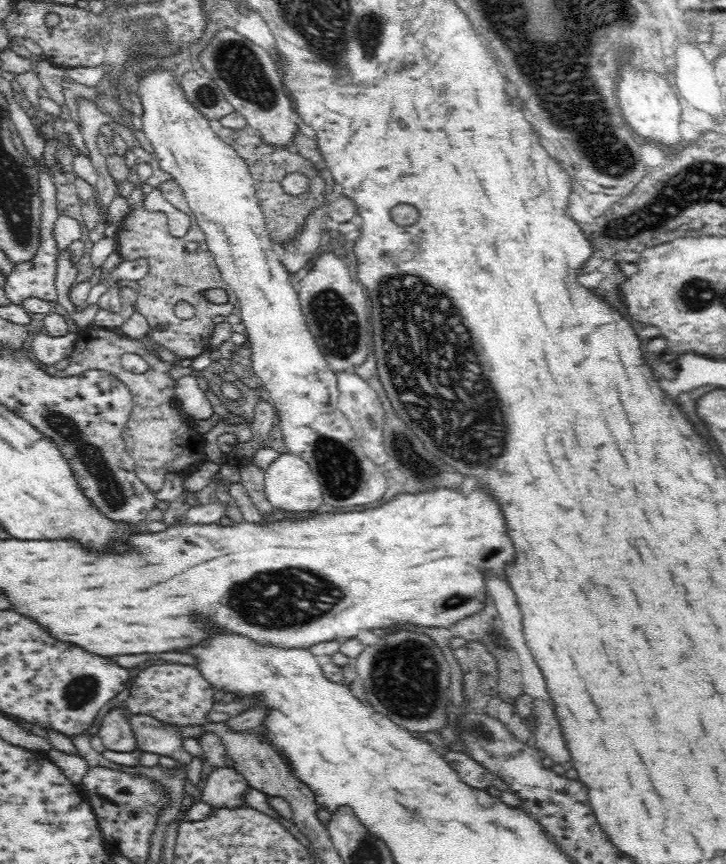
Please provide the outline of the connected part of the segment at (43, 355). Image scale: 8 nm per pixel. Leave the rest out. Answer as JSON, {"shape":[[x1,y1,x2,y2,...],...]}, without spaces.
{"shape":[[70,333,67,336,37,334,32,340,30,353,32,358,41,364,54,364,55,360,67,358,74,351,78,335]]}

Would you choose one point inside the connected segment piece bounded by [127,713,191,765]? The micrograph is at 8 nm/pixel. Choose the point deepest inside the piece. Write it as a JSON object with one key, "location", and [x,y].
{"location":[152,735]}

